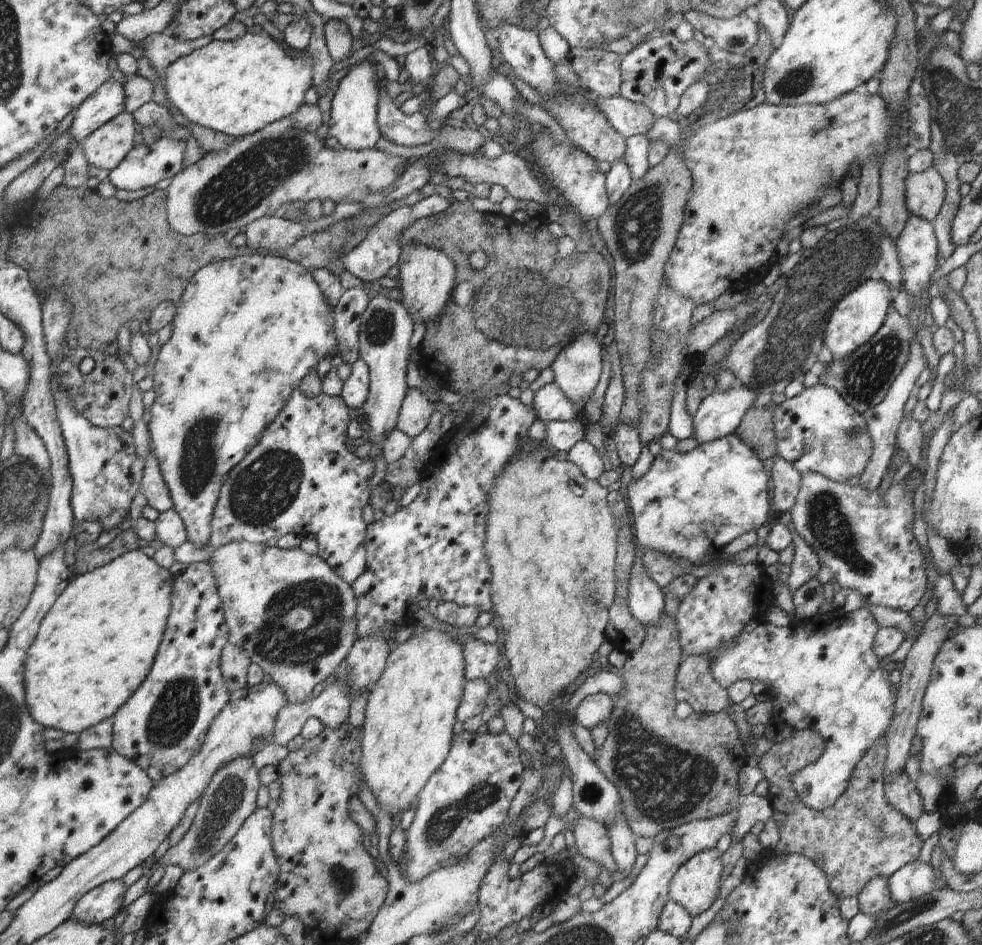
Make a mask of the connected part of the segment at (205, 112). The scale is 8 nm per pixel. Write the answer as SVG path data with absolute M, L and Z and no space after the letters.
M271 29L262 33L246 33L231 41L211 41L208 45L194 50L165 68L163 85L168 102L194 124L224 132L230 136L242 137L265 126L291 117L304 103L304 94L313 86L313 62L310 56L292 58L276 42L278 34Z

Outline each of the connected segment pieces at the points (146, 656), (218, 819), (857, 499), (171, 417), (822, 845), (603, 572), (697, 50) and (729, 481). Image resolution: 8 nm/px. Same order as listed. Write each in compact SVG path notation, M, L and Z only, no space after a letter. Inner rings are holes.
M139 548L70 579L64 592L42 619L24 662L26 706L34 722L44 728L78 734L116 714L144 682L154 664L172 610L170 596L174 577L169 569L158 565Z
M252 755L236 758L228 764L224 764L210 780L204 794L198 802L198 812L190 826L190 830L182 837L177 845L171 846L166 854L158 860L158 864L152 865L155 870L159 866L170 864L180 866L184 872L196 870L202 864L206 864L209 858L218 854L226 844L236 836L244 821L256 806L256 795L260 788L259 768L254 766Z
M808 472L808 474L804 474L802 476L802 482L800 483L800 492L796 497L796 504L794 504L794 508L790 510L790 516L792 516L792 522L794 522L794 526L796 528L796 532L810 544L810 548L814 550L816 556L818 556L818 560L821 566L826 566L830 572L832 572L832 576L838 584L840 584L841 588L844 590L856 590L862 598L864 598L864 602L866 604L872 604L876 606L886 606L888 608L894 608L896 610L902 610L904 612L912 612L914 608L920 602L920 598L924 596L924 592L926 592L927 588L927 580L926 574L924 574L924 561L923 554L920 552L920 546L916 537L912 533L912 528L914 528L914 492L912 492L912 488L906 492L906 482L898 482L898 484L891 484L891 487L886 490L886 494L878 494L878 489L874 492L868 492L868 490L864 490L862 486L852 486L852 484L848 484L846 482L836 482L826 478L826 476L822 476L822 474L814 474L814 472Z
M273 253L244 254L218 260L197 270L187 284L188 286L180 297L180 302L176 305L176 314L171 322L173 326L172 337L166 344L162 345L158 360L156 360L151 373L155 399L150 410L150 421L147 427L153 455L172 497L173 509L180 515L184 523L187 541L192 542L194 546L200 546L200 548L209 548L210 521L219 497L220 484L225 480L228 471L234 468L238 462L242 462L244 456L258 444L260 432L278 416L278 412L286 404L288 396L295 389L298 389L301 379L307 374L316 372L318 362L326 356L332 356L337 362L338 344L336 344L336 336L334 336L333 309L326 303L326 298L312 277L312 273L301 264L292 262L284 256L274 256Z
M804 728L794 732L792 736L788 736L784 741L775 743L764 756L760 757L759 768L762 770L764 778L768 781L768 798L774 811L772 818L774 818L779 828L779 841L772 853L776 855L801 854L804 858L812 860L826 874L832 894L841 901L845 898L857 897L872 878L877 876L889 877L902 866L916 862L918 856L920 856L924 841L920 838L917 831L912 829L912 822L900 814L891 804L888 804L884 796L884 768L886 768L887 755L884 735L880 736L866 750L866 754L858 760L846 790L830 808L818 811L806 806L791 786L792 776L798 770L802 770L805 765L816 762L824 748L825 741L820 734L812 728Z
M554 447L532 448L528 452L512 456L512 460L506 464L506 468L496 476L494 490L490 492L488 500L488 516L486 516L486 558L490 564L492 580L490 583L490 598L493 604L493 613L500 616L502 624L502 638L504 652L510 662L508 672L514 678L516 696L527 702L546 710L551 704L557 702L558 698L564 694L568 686L578 680L580 674L592 664L596 658L600 644L604 642L606 625L608 624L608 613L615 598L615 558L617 557L617 528L613 514L608 510L608 489L601 486L597 480L586 478L576 464L568 460L560 460L554 456Z
M674 32L659 34L622 55L619 95L646 106L656 117L675 117L676 108L688 86L701 82L709 73L708 68L714 64L710 55L708 49L696 39L682 42Z
M736 433L699 444L684 454L662 449L649 468L641 480L630 481L626 494L635 540L646 550L662 552L673 559L682 558L691 565L700 566L706 556L718 558L734 538L757 530L770 516L772 500L768 495L769 477L762 461Z

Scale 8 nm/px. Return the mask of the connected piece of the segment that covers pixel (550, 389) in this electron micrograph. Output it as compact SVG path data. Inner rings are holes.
M550 383L541 388L540 390L535 391L534 393L534 406L535 414L538 419L542 420L544 423L549 422L550 420L580 420L584 422L581 418L581 415L576 414L574 406L568 401L567 396L556 386L556 383Z

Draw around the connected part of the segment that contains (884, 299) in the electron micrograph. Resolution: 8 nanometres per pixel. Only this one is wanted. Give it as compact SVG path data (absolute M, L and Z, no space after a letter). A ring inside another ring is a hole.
M868 279L847 294L834 307L830 320L824 332L824 355L833 360L846 358L848 354L856 351L858 346L866 344L877 330L880 330L886 320L888 307L891 305L890 286L882 279Z

